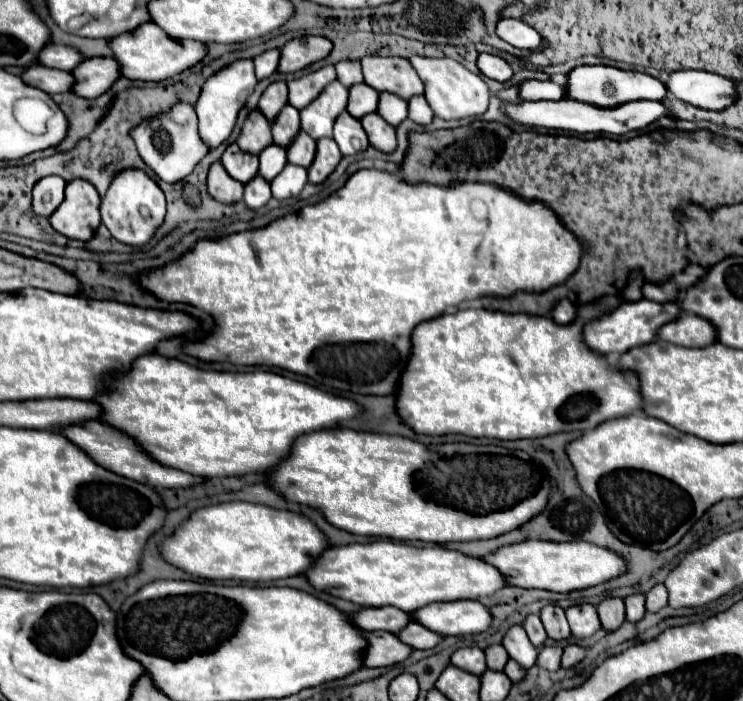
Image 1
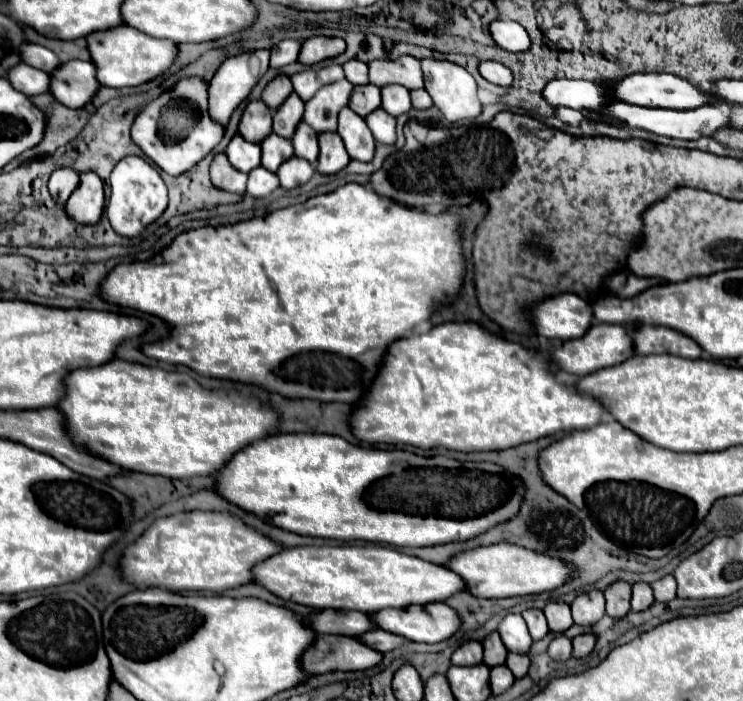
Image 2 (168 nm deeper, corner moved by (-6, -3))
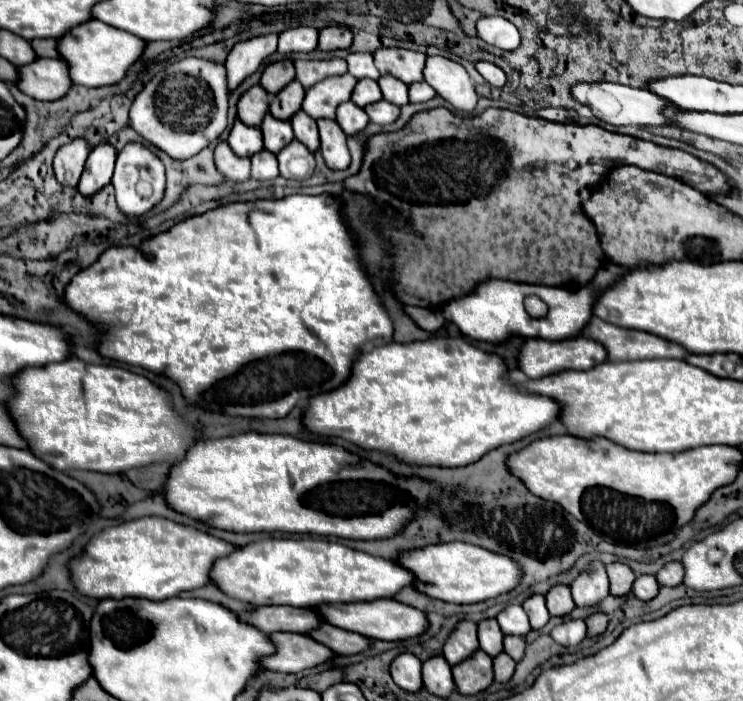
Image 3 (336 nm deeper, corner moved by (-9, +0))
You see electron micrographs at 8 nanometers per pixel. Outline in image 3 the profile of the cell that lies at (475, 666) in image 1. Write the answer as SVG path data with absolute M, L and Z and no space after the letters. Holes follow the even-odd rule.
M460 620L456 628L450 632L442 654L448 660L448 664L458 664L466 656L470 656L474 650L478 650L478 638L476 638L476 622L472 620Z

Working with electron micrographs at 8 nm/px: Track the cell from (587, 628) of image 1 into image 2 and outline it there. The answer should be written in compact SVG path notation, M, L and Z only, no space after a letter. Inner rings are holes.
M591 591L587 595L579 595L571 603L575 625L591 627L605 615L605 599L601 591Z

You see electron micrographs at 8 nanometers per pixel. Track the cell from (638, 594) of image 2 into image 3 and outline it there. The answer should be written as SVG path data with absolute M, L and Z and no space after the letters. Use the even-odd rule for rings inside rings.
M638 576L634 582L634 596L638 596L640 600L652 600L658 594L660 586L656 582L656 576Z

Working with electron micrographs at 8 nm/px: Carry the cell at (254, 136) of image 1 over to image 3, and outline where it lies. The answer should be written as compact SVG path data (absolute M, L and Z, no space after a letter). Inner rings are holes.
M256 84L246 90L238 100L238 116L248 126L260 126L264 114L268 112L268 92Z

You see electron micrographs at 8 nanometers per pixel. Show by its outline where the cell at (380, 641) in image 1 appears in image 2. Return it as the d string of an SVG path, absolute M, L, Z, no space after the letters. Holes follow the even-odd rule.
M317 635L313 647L303 655L307 673L321 675L329 671L365 671L383 663L383 653L363 645L357 637Z

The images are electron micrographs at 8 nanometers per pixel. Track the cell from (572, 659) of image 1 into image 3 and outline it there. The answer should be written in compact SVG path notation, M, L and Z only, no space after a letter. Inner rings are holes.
M594 612L592 616L586 618L586 626L588 626L588 636L602 634L606 630L606 626L608 626L608 614Z

